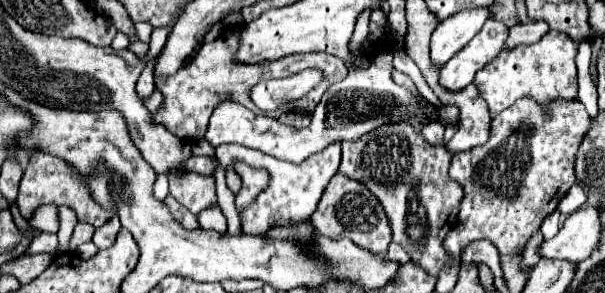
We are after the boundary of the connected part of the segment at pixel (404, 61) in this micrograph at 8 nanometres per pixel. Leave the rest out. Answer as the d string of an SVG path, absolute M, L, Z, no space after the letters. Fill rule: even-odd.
M402 49L396 50L393 53L393 66L396 70L408 75L412 79L418 91L426 100L439 109L445 107L426 83L417 65Z

